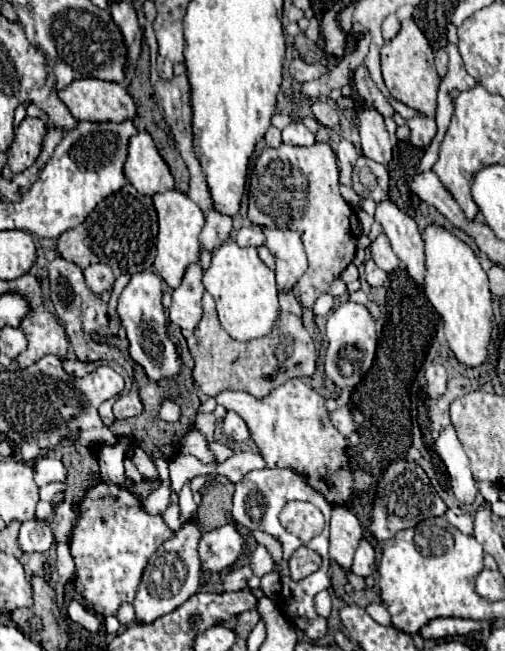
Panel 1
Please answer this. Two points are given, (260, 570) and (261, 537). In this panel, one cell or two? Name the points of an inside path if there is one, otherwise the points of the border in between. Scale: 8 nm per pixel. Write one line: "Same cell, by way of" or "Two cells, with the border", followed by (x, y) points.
Two cells, with the border (255, 544), (261, 544), (262, 546), (265, 546), (267, 550), (269, 550), (269, 553), (272, 555), (273, 560), (280, 564)

